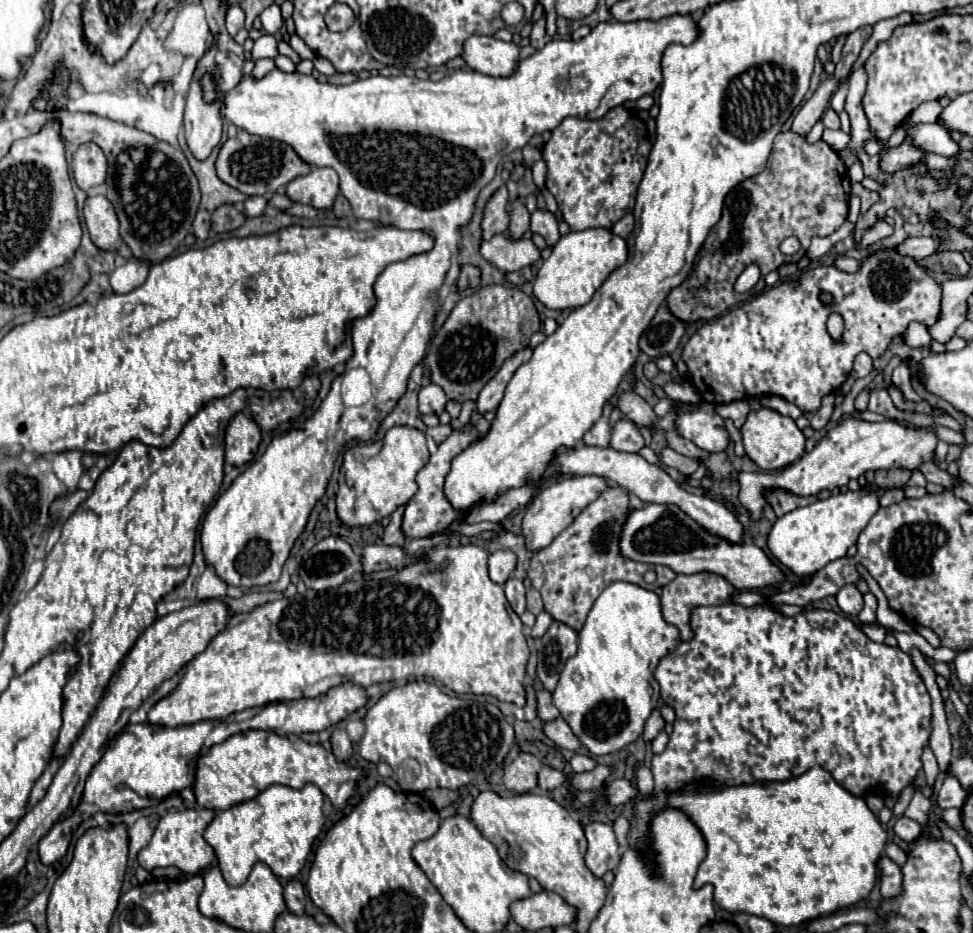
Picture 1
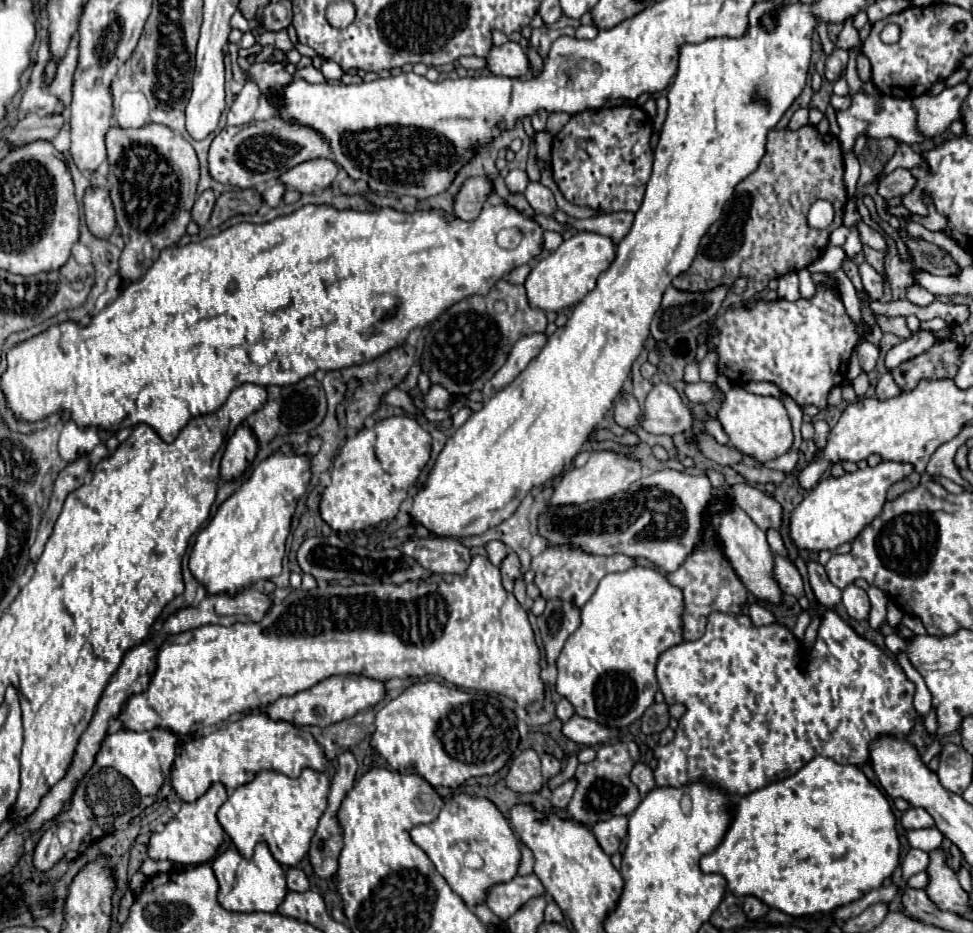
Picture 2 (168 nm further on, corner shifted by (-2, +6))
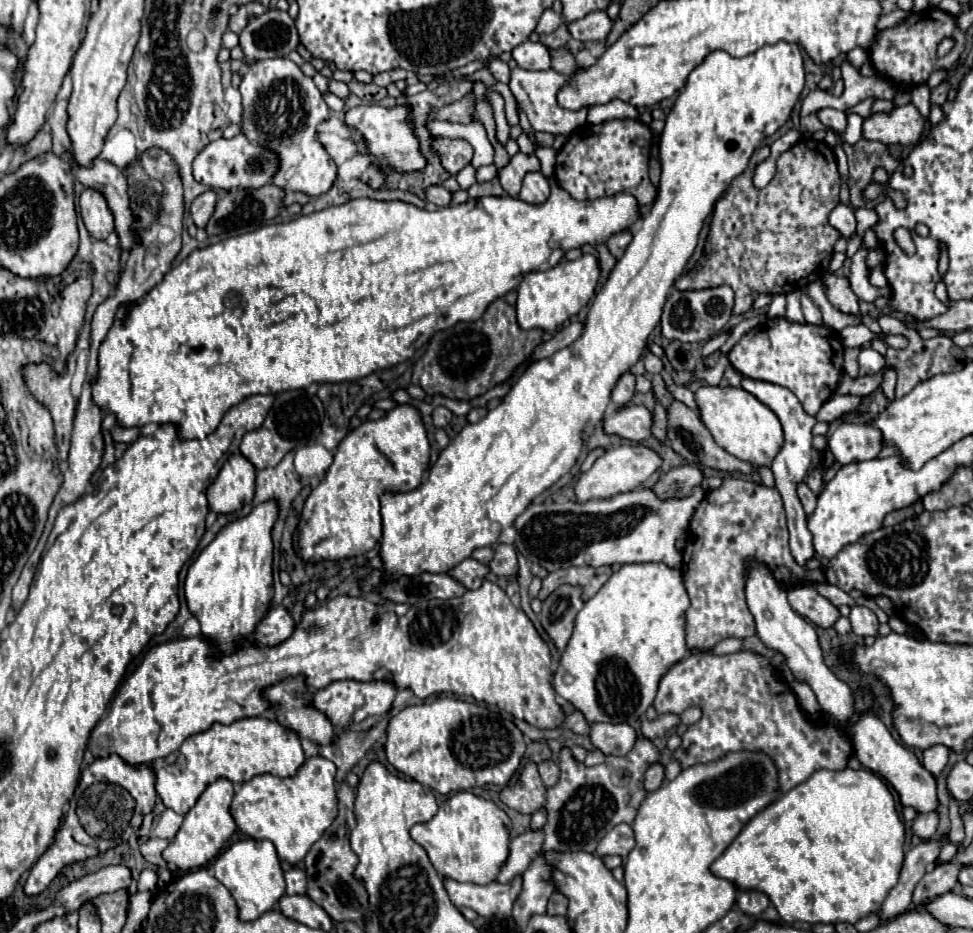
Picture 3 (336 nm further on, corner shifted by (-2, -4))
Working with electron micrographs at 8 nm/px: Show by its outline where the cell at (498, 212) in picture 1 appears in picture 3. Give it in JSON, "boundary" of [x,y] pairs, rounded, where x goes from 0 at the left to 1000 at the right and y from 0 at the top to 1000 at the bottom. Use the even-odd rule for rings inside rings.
{"boundary":[[[441,199],[437,202],[437,214],[455,223],[464,219],[464,206],[459,206],[455,199]]]}

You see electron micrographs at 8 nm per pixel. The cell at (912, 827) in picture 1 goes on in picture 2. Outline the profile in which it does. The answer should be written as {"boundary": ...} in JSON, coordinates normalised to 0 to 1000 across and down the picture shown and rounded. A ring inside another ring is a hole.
{"boundary":[[[934,866],[928,870],[926,875],[926,883],[930,890],[940,890],[940,887],[955,887],[955,885],[961,885],[959,877],[953,872],[953,868],[949,866]]]}

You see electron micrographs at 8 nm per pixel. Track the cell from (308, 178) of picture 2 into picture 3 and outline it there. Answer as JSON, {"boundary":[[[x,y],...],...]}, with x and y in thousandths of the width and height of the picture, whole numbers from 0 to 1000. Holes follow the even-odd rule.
{"boundary":[[[276,62],[258,69],[256,77],[250,81],[246,99],[250,103],[250,144],[254,146],[254,150],[270,154],[270,159],[279,159],[279,163],[287,167],[287,184],[283,184],[281,197],[293,204],[313,206],[322,212],[334,208],[346,191],[346,176],[340,171],[338,163],[326,150],[326,135],[338,129],[338,114],[334,111],[332,101],[326,96],[322,84],[313,81],[309,73],[297,62]]]}

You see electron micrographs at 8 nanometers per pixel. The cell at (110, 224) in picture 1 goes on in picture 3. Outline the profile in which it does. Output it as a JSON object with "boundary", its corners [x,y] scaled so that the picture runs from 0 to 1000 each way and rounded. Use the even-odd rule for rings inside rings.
{"boundary":[[[87,202],[81,210],[83,234],[91,247],[91,251],[100,257],[108,257],[116,244],[116,227],[110,221],[110,214],[98,202]]]}

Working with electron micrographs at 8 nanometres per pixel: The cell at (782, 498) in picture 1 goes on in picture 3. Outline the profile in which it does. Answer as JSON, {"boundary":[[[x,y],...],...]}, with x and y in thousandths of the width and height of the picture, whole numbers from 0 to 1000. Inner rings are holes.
{"boundary":[[[692,429],[692,433],[686,437],[686,469],[690,474],[690,480],[700,487],[708,497],[714,499],[723,499],[723,502],[737,502],[737,504],[747,504],[747,506],[764,506],[764,508],[772,508],[774,499],[770,495],[764,495],[755,489],[751,489],[749,484],[745,484],[743,480],[739,480],[733,472],[733,467],[727,463],[727,459],[723,457],[723,452],[718,450],[718,444],[710,437],[706,437],[702,431]]]}

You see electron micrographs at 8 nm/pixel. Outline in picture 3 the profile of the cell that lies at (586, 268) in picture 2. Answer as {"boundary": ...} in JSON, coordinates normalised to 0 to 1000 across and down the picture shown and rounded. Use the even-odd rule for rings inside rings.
{"boundary":[[[599,272],[589,281],[579,279],[560,292],[544,292],[531,309],[531,347],[538,354],[556,352],[560,356],[570,356],[575,349],[579,349],[579,345],[583,345],[597,330],[603,328],[603,324],[612,315],[614,300],[616,283],[614,277],[609,277],[607,272]]]}

